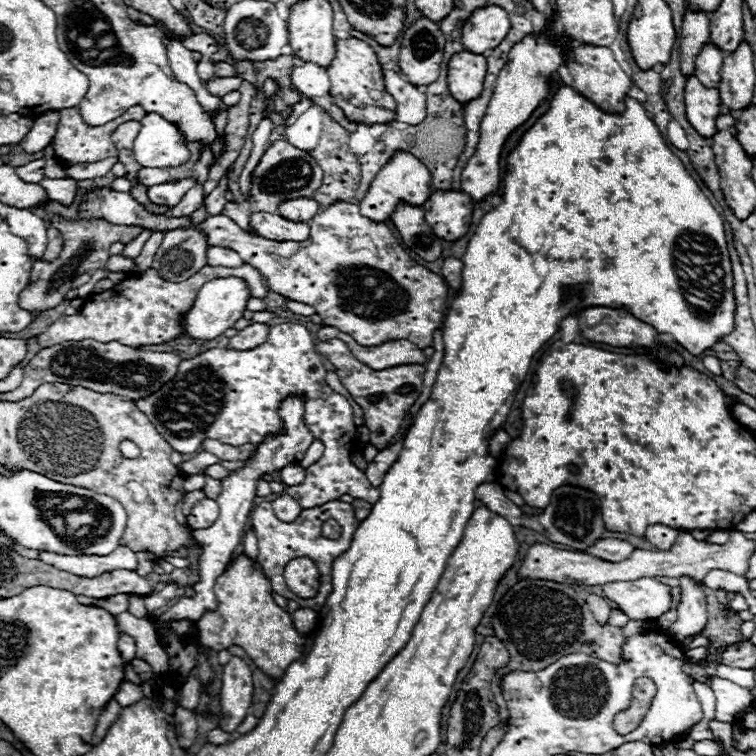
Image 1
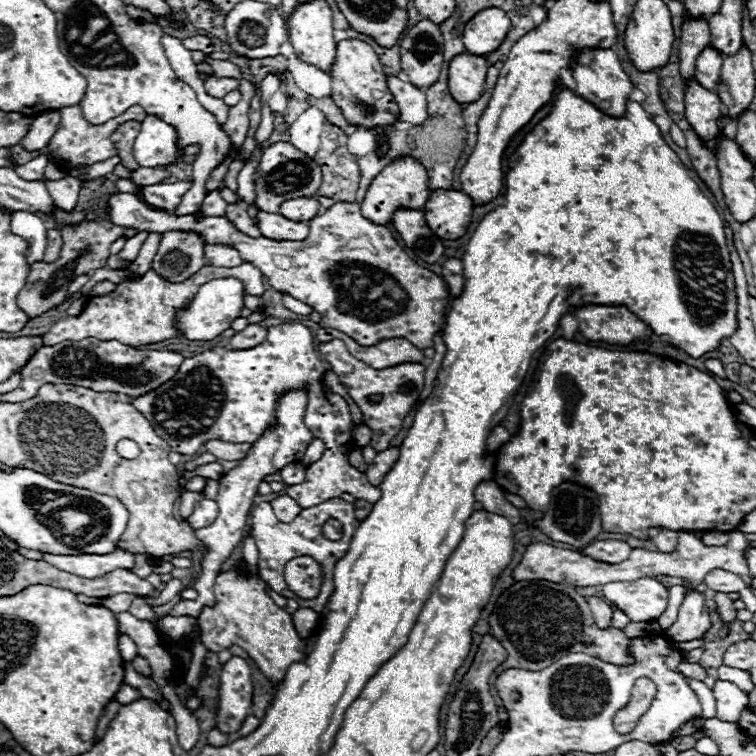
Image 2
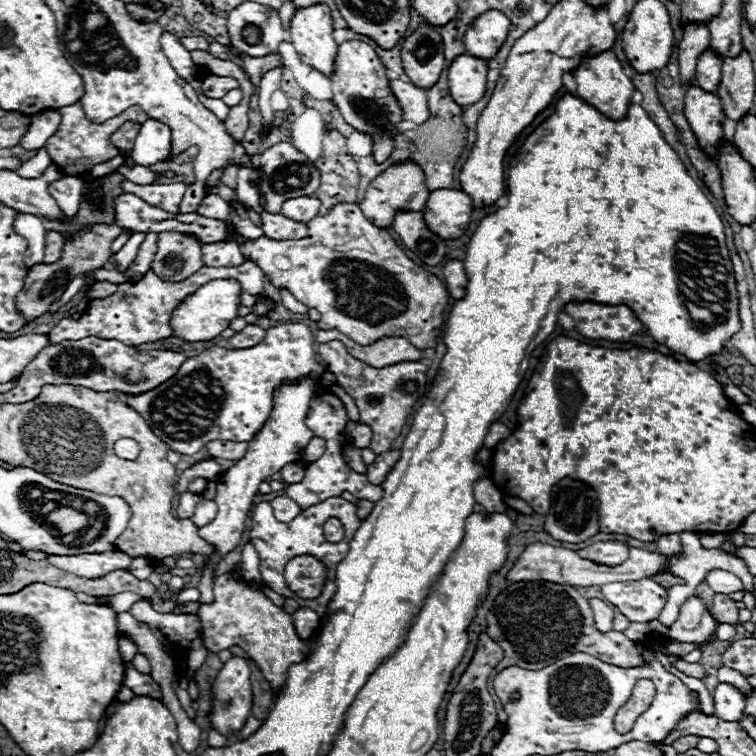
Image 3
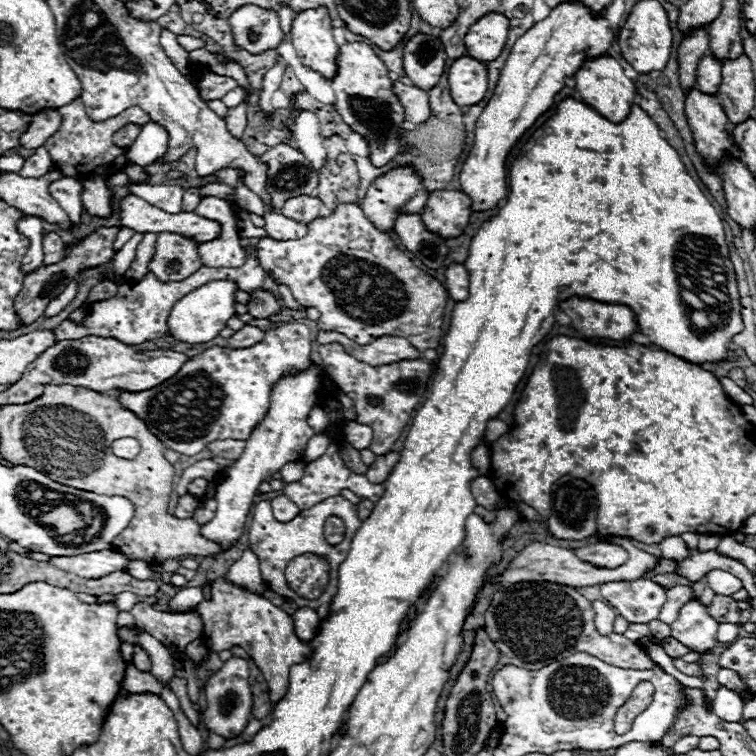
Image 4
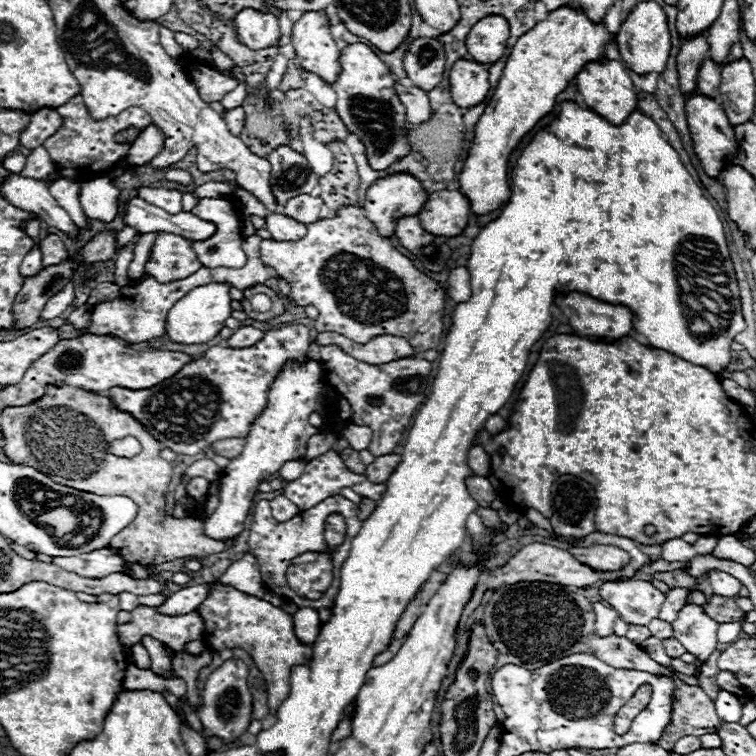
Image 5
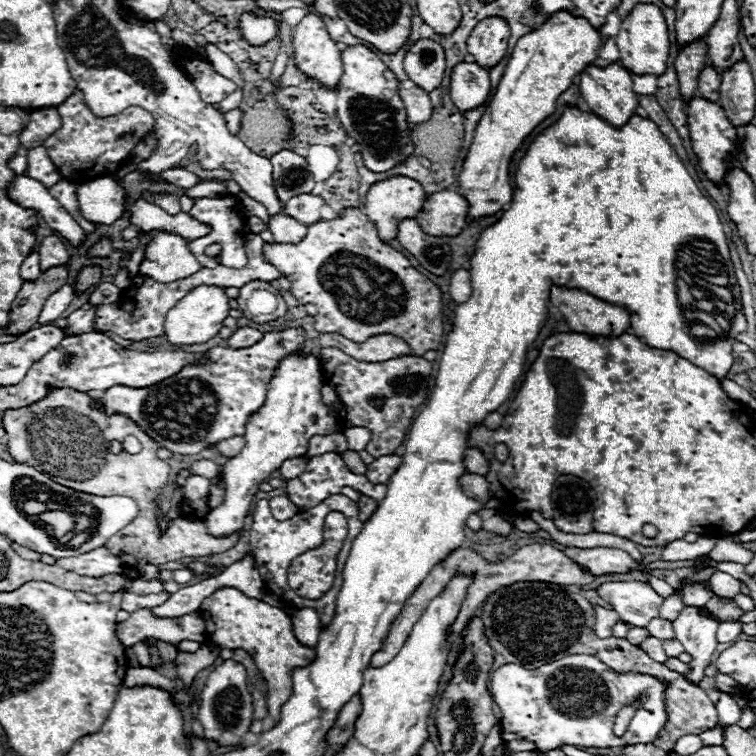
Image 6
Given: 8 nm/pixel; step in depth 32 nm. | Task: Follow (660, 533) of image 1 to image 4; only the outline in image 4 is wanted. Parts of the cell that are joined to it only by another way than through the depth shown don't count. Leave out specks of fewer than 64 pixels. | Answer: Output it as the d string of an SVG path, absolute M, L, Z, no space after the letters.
M670 536L670 538L664 538L660 544L660 550L662 550L662 556L666 560L684 560L688 556L688 550L686 550L686 544L682 542L680 536Z

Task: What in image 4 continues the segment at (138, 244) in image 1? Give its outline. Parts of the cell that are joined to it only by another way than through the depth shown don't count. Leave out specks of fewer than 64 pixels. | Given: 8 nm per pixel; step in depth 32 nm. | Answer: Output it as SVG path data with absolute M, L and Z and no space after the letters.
M136 233L113 257L113 265L116 274L124 277L126 270L135 258L137 245L143 238L143 234Z

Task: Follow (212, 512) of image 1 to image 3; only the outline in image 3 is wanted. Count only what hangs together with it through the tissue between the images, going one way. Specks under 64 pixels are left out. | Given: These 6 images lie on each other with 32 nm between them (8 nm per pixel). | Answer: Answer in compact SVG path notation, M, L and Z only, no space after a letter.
M202 500L196 506L196 510L194 510L194 514L192 514L190 519L200 528L209 524L214 519L214 516L216 516L216 512L218 512L218 508L214 500Z

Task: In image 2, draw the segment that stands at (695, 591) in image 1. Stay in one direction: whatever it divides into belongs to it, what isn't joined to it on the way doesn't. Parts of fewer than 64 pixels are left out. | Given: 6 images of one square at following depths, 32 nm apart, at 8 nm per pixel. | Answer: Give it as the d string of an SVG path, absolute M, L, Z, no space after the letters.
M692 590L684 596L682 606L678 608L678 620L666 630L672 640L686 642L704 638L704 632L710 628L710 618L704 604L704 594Z

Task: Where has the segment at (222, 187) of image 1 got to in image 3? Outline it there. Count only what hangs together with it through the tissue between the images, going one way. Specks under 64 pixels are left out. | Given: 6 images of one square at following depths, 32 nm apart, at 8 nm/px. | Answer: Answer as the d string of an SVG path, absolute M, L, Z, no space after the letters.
M208 194L208 196L202 200L202 204L198 206L196 212L198 212L200 216L220 218L220 220L230 222L230 218L228 218L228 208L230 208L230 204L228 204L226 200L222 200L218 194Z

